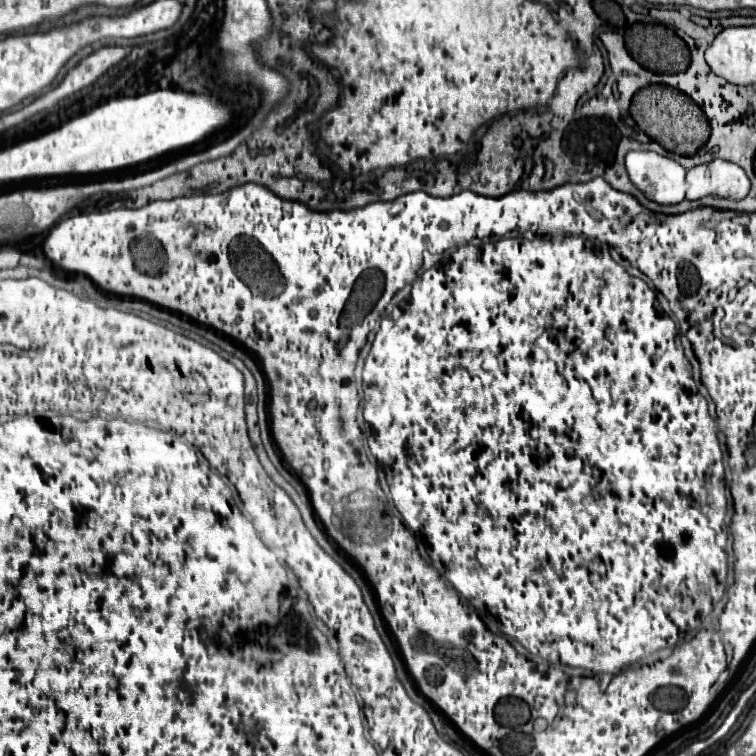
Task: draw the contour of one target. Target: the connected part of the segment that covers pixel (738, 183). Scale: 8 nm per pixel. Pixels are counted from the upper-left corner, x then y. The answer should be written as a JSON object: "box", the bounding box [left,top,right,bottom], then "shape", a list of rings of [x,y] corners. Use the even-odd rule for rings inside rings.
{"box":[688,158,750,200],"shape":[[[714,158],[708,164],[700,164],[688,170],[688,182],[688,200],[700,200],[708,194],[744,198],[750,190],[750,180],[746,172],[738,164],[730,164],[730,160],[722,158]]]}

